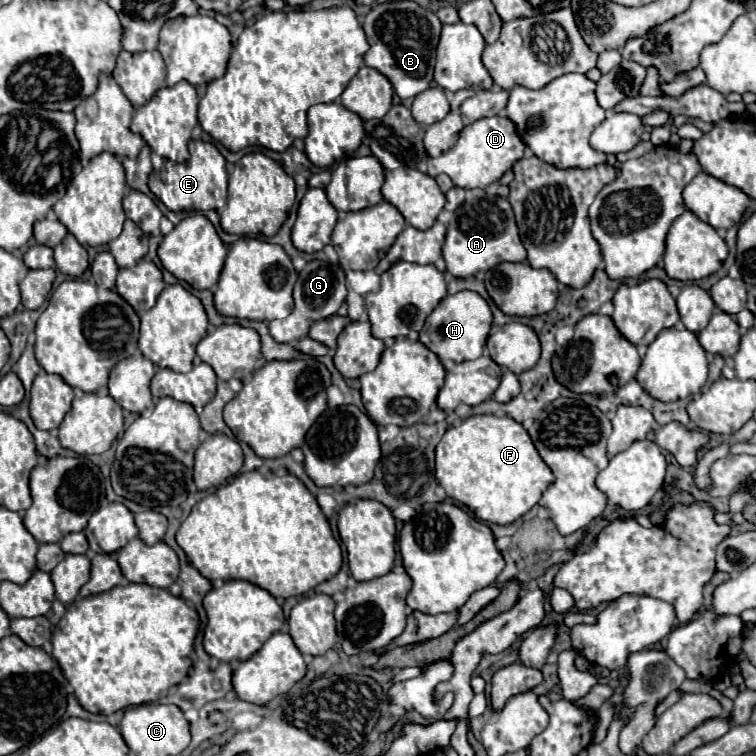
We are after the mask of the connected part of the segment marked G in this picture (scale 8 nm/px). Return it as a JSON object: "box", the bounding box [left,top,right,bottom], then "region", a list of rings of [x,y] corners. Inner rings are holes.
{"box":[268,260,346,344],"region":[[[322,260],[308,262],[304,266],[304,270],[298,274],[298,282],[294,286],[294,308],[292,308],[290,316],[284,320],[272,320],[268,324],[272,338],[276,342],[284,342],[284,344],[304,338],[308,334],[308,328],[314,322],[334,316],[336,310],[342,306],[344,298],[346,298],[346,280],[344,280],[342,268],[332,266],[330,262],[322,262]]]}

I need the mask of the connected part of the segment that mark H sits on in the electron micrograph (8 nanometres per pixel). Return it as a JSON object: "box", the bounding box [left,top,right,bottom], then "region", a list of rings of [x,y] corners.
{"box":[420,290,492,362],"region":[[[462,290],[452,296],[446,296],[440,302],[440,306],[436,306],[436,310],[428,316],[424,330],[420,330],[420,342],[428,350],[432,350],[440,358],[440,362],[476,360],[484,352],[490,326],[492,326],[492,312],[488,302],[476,292]]]}

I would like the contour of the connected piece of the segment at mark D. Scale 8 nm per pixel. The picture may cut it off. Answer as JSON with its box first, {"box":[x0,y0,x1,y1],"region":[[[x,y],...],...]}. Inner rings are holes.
{"box":[428,116,526,190],"region":[[[492,116],[480,118],[462,128],[458,142],[440,154],[438,158],[428,158],[428,174],[448,174],[450,180],[466,190],[474,188],[488,188],[492,182],[500,180],[506,170],[514,166],[522,158],[526,150],[526,142],[520,138],[516,124],[508,116]]]}

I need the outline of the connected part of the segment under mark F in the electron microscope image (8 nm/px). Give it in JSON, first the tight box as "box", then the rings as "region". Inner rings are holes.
{"box":[434,414,554,526],"region":[[[494,414],[470,416],[460,426],[448,428],[435,449],[434,474],[438,484],[446,490],[448,498],[464,504],[470,512],[474,512],[476,518],[500,526],[508,526],[514,520],[522,518],[540,500],[542,492],[554,482],[552,470],[548,470],[540,454],[536,454],[536,448],[532,446],[532,440],[522,424],[512,420],[510,416]]]}

